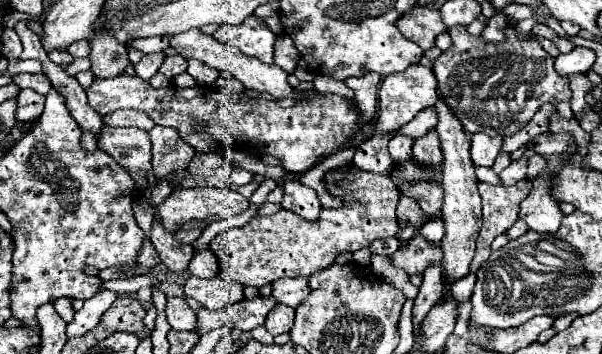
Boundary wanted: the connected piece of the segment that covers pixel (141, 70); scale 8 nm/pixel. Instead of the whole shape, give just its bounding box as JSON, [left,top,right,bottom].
[134,52,166,80]

